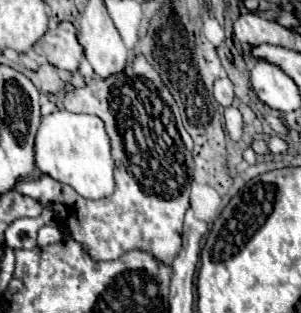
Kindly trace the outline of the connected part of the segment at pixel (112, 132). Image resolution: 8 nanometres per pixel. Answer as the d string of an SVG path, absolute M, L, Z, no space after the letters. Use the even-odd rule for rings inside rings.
M143 56L107 80L93 78L87 86L71 90L63 100L69 112L95 114L105 122L115 158L115 192L109 198L77 198L75 206L63 202L61 184L51 176L39 176L17 184L21 194L39 200L61 218L63 228L87 246L95 260L115 260L129 250L147 250L165 264L171 264L181 244L183 216L189 208L187 158L193 150L191 136L181 124L179 108L167 92L159 74Z

